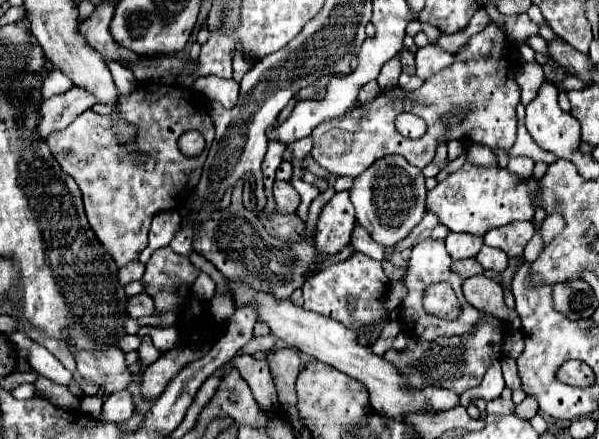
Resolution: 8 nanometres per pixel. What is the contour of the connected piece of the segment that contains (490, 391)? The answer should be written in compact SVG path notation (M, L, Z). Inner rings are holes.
M495 362L483 382L478 387L470 389L464 392L461 396L461 406L467 407L474 398L482 398L483 400L495 400L501 396L501 390L505 388L505 380L503 380L503 374L501 374L501 364Z

